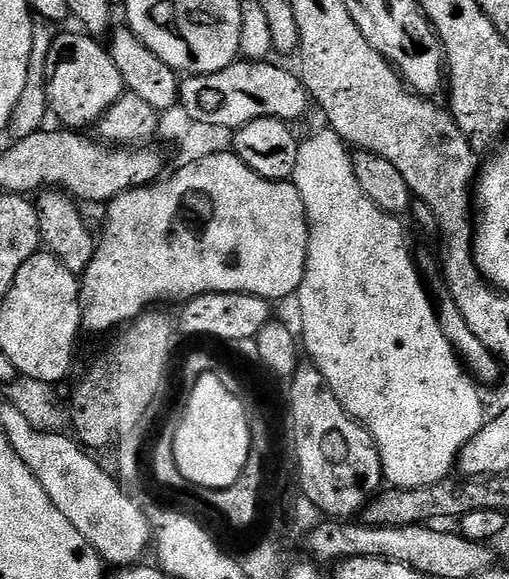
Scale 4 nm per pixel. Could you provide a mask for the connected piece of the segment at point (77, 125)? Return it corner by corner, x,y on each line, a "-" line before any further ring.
76,32
62,33
49,46
42,72
47,111
56,115
68,130
84,130
87,124
95,125
126,91
122,74
118,74
118,66
114,66
107,47
99,39

